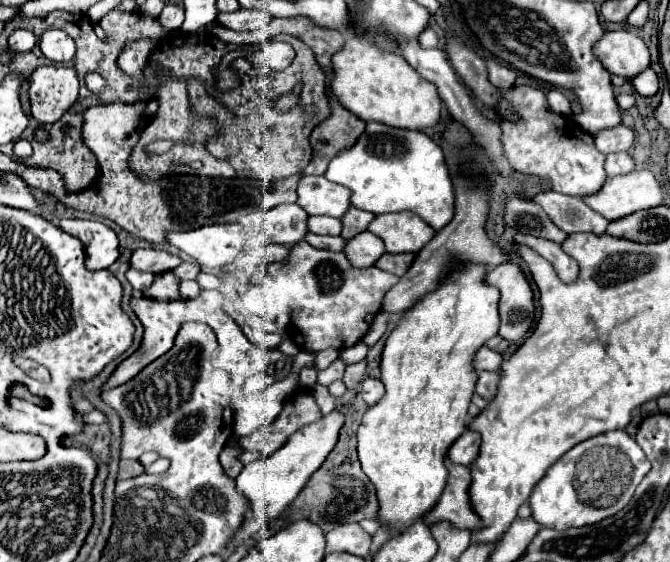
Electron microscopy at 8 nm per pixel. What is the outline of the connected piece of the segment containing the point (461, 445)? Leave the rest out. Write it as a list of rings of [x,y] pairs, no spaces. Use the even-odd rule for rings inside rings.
[[[465,431],[457,443],[451,445],[449,449],[449,459],[457,465],[463,465],[463,467],[471,467],[473,461],[477,459],[479,455],[479,445],[481,445],[481,435],[475,433],[475,431]]]

